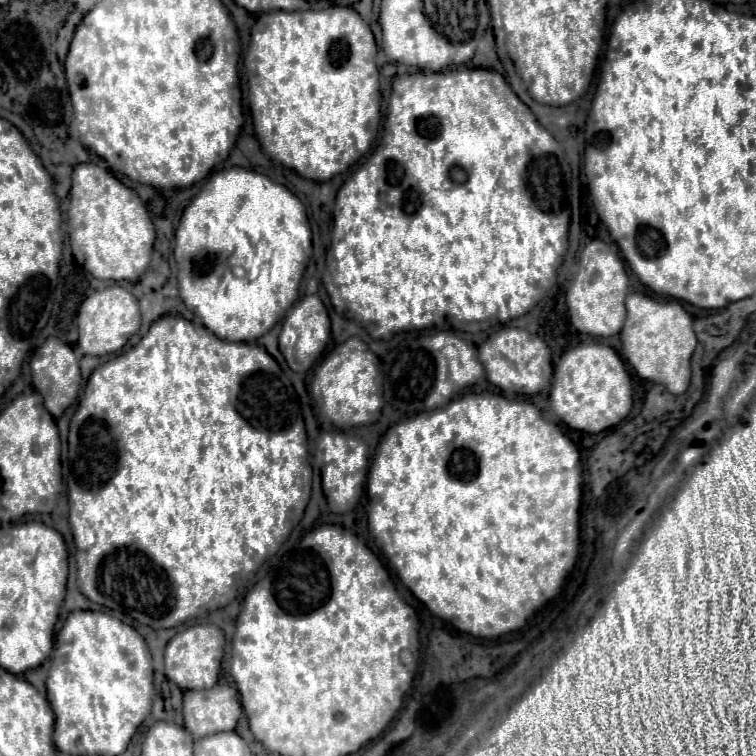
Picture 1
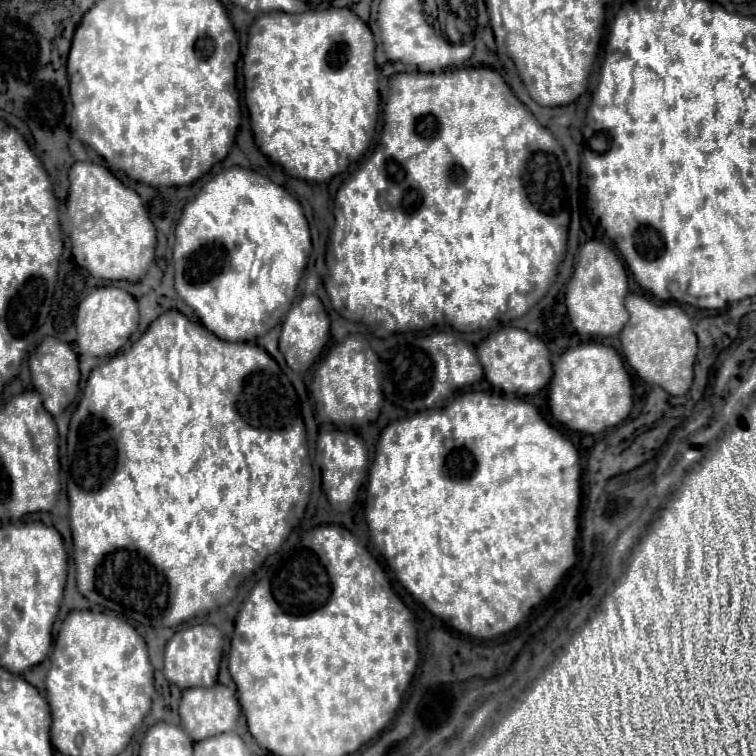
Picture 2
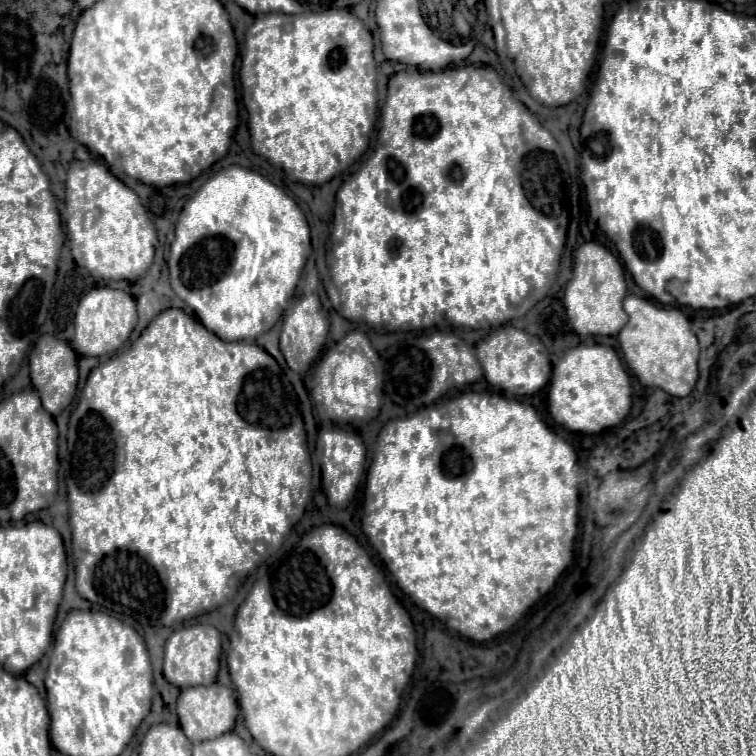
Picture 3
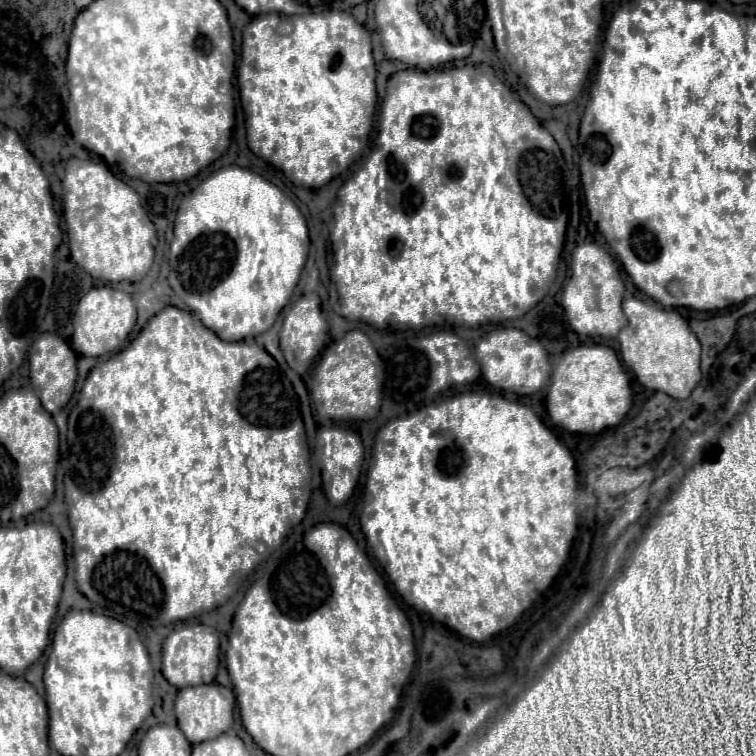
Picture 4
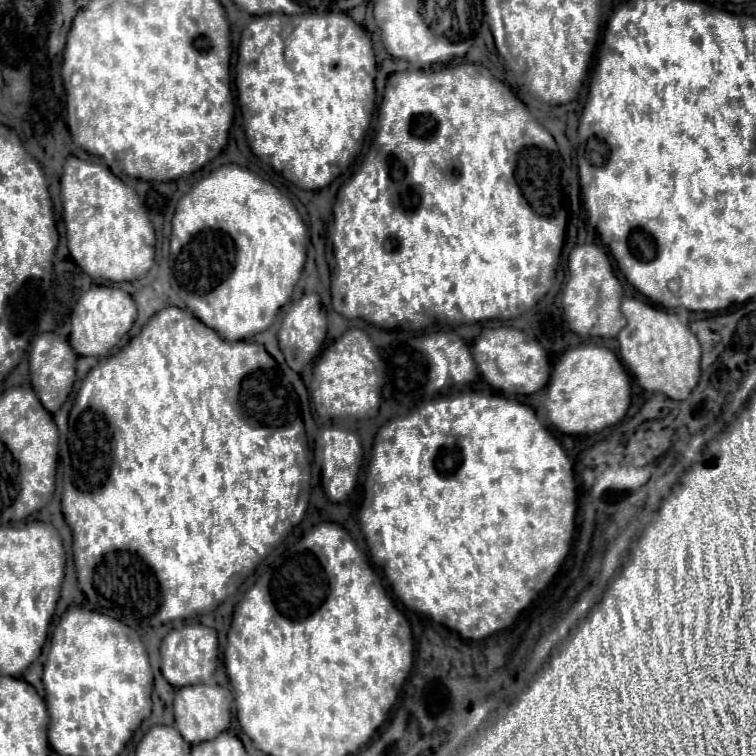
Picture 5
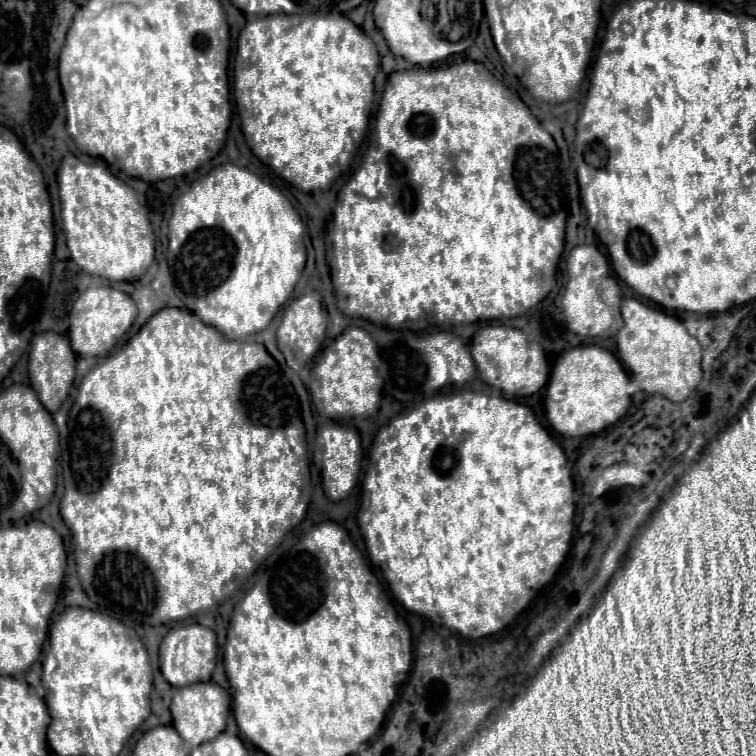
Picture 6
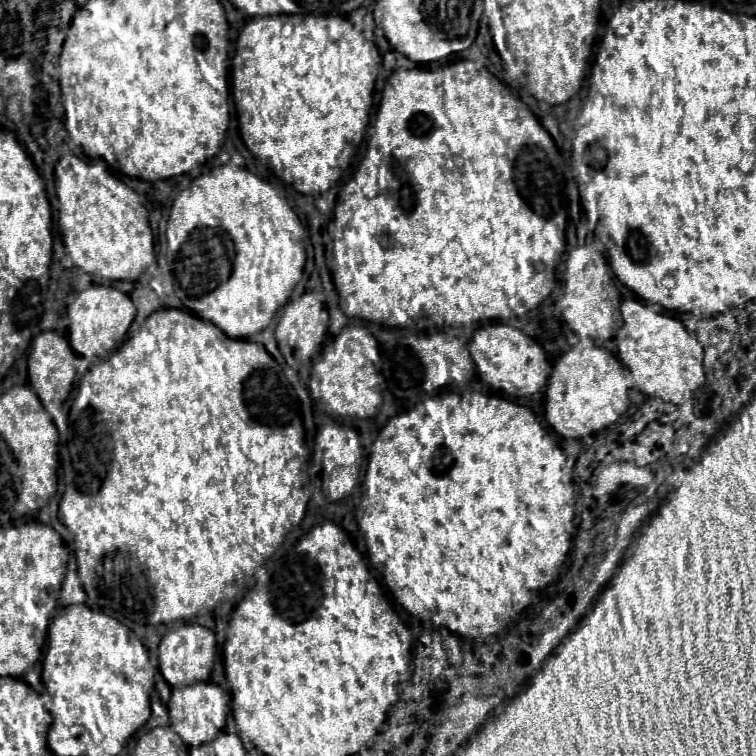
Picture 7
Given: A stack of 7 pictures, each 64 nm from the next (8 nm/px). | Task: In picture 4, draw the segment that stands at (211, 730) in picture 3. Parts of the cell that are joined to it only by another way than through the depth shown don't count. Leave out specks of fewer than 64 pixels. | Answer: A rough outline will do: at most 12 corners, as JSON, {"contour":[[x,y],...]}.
{"contour":[[216,684],[182,688],[174,704],[192,744],[234,722],[234,692]]}

